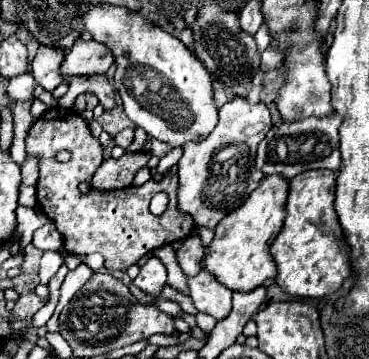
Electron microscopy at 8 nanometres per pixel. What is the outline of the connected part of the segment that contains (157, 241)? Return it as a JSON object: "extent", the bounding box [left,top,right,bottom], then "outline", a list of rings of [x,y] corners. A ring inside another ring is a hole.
{"extent":[26,109,194,271],"outline":[[[50,109],[46,111],[30,129],[26,137],[26,153],[40,157],[40,179],[36,183],[38,191],[38,205],[42,207],[44,215],[56,223],[58,231],[62,233],[66,251],[72,255],[90,255],[100,253],[104,255],[106,269],[122,269],[126,271],[130,265],[138,263],[146,253],[170,245],[174,241],[186,239],[186,235],[194,229],[194,221],[190,215],[184,215],[176,207],[176,191],[178,191],[178,177],[164,175],[162,181],[144,183],[142,187],[126,187],[118,191],[96,191],[90,189],[88,195],[80,195],[78,185],[80,181],[90,181],[92,173],[102,163],[102,147],[98,139],[92,137],[88,123],[72,109]],[[58,151],[70,151],[72,159],[60,163],[54,159]],[[164,191],[168,195],[168,209],[164,215],[156,217],[148,211],[150,199]]]}

